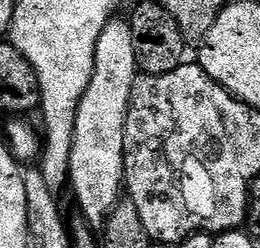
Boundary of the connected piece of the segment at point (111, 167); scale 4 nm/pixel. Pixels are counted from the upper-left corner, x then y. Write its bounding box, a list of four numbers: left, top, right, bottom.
[68,18,138,230]

